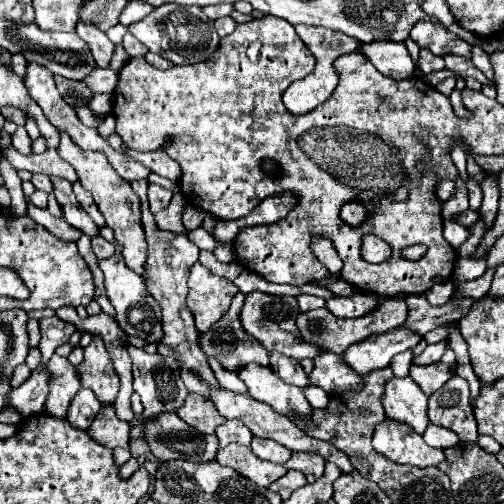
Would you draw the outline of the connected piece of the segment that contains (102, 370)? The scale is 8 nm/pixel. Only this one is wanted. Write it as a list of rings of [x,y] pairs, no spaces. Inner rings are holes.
[[[95,336],[85,348],[85,360],[77,366],[77,376],[81,386],[91,388],[101,404],[115,402],[119,390],[115,388],[115,372],[111,368],[111,360],[107,356],[107,350],[103,348],[103,342],[99,342]]]

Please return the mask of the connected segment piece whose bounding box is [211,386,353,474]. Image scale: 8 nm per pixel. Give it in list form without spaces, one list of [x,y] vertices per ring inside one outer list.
[[[219,386],[219,388],[211,388],[211,400],[215,402],[215,406],[217,406],[217,410],[219,410],[221,416],[241,420],[255,436],[267,436],[267,438],[271,438],[271,440],[275,440],[275,442],[287,446],[289,450],[315,452],[315,454],[323,456],[327,462],[337,464],[343,474],[347,474],[347,472],[353,470],[353,466],[351,466],[351,462],[347,460],[347,454],[345,454],[345,452],[339,452],[335,446],[331,446],[331,444],[327,444],[327,442],[323,442],[323,440],[315,440],[315,438],[309,436],[305,430],[297,428],[295,422],[293,422],[289,416],[277,414],[273,408],[269,408],[267,404],[263,404],[263,402],[251,398],[249,394],[235,394],[235,392],[229,392],[229,390],[225,390],[225,388]]]

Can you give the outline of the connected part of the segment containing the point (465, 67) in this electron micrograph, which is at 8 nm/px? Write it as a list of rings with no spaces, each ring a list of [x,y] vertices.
[[[445,54],[443,58],[445,58],[445,66],[447,66],[453,74],[463,76],[463,78],[473,76],[473,78],[477,78],[481,84],[493,84],[491,80],[487,80],[487,78],[485,78],[485,74],[483,74],[479,68],[475,68],[475,66],[473,66],[473,62],[471,62],[469,58],[455,56],[455,54]]]

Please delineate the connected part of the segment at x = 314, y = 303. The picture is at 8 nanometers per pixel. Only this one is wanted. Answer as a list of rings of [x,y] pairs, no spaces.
[[[299,294],[297,296],[297,302],[299,302],[301,312],[309,312],[309,310],[315,310],[315,308],[319,308],[319,306],[325,304],[323,300],[319,300],[315,296],[309,296],[309,294]]]

